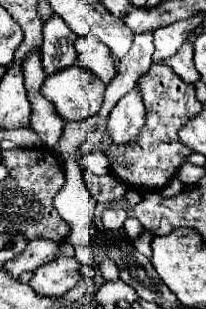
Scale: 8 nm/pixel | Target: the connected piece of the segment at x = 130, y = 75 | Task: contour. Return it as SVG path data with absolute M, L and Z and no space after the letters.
M151 33L135 35L131 51L119 61L117 75L115 75L115 79L105 89L105 101L103 101L103 107L99 111L99 117L107 119L111 109L115 107L115 103L125 95L125 91L135 87L139 77L147 71L147 67L151 67L153 51L155 49L153 49Z

